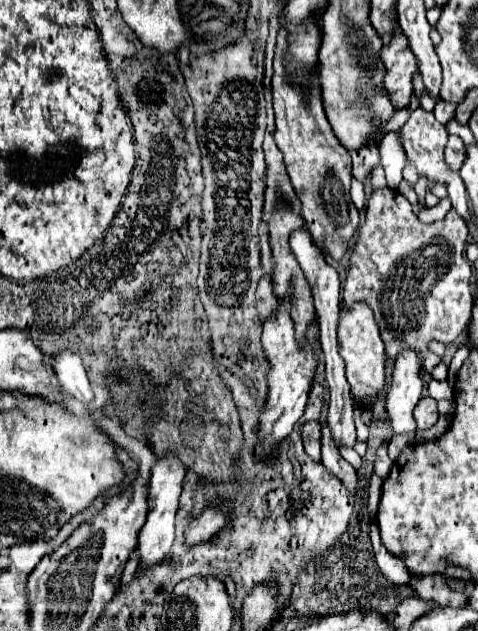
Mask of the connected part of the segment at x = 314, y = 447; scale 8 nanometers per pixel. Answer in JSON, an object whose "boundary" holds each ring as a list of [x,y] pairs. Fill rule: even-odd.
{"boundary":[[[308,421],[302,427],[302,439],[304,439],[304,449],[306,453],[314,459],[320,461],[320,449],[322,449],[322,425],[318,421]]]}

